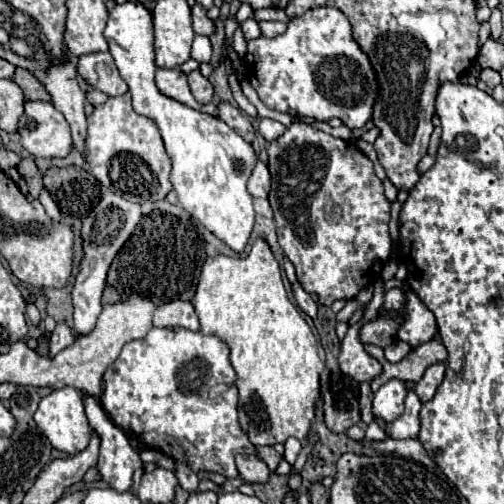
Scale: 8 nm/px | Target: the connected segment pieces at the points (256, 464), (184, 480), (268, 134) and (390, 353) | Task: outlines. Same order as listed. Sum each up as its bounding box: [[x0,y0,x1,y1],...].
[[235,455,271,483],[175,461,199,493],[259,119,287,141],[385,341,411,363]]

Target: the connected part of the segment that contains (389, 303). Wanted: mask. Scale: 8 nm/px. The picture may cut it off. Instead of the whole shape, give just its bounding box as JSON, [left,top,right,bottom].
[383,289,405,311]

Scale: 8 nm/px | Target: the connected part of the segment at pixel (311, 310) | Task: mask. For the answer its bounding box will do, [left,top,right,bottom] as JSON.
[291,283,317,319]

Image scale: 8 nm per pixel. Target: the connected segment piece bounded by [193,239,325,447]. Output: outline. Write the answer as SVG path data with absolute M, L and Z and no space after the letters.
M257 239L247 257L225 257L217 255L207 259L199 277L197 293L193 299L199 315L201 333L217 335L229 347L229 361L237 373L239 389L239 425L247 433L249 441L259 445L285 443L287 437L303 441L309 435L311 421L315 419L315 403L319 399L319 373L325 363L319 357L317 339L311 327L301 317L297 307L289 301L281 281L279 265L263 239Z

